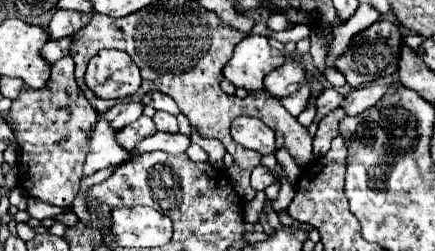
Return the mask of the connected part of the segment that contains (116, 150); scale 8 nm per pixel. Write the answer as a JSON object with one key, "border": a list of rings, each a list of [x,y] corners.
{"border":[[[100,116],[98,126],[90,140],[90,154],[84,164],[84,178],[92,176],[94,172],[108,168],[108,166],[120,166],[128,160],[128,152],[118,146],[116,132],[110,128],[110,124]]]}

